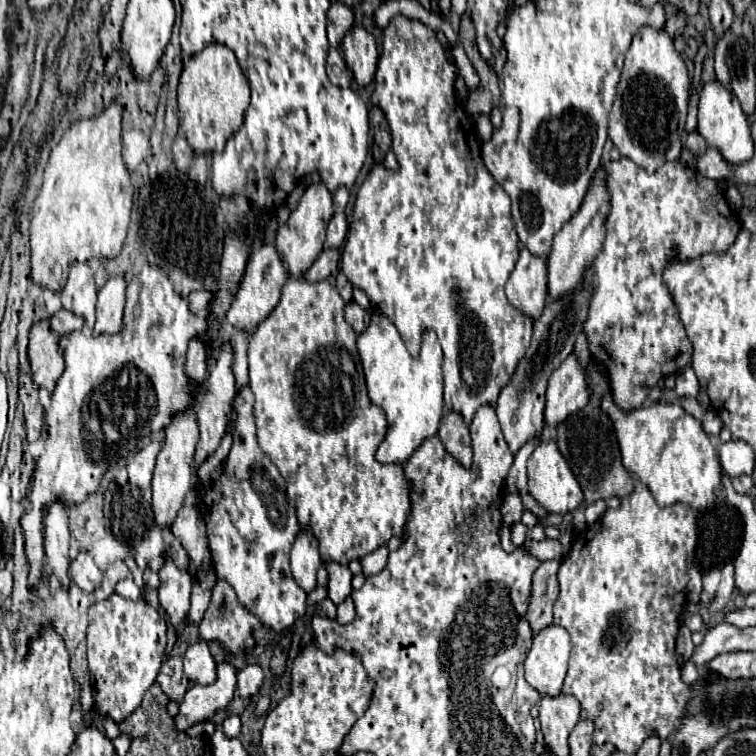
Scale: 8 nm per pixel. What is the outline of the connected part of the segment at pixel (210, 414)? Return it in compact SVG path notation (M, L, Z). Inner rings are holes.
M222 340L222 348L216 360L216 366L210 368L210 376L206 380L206 392L198 396L198 424L200 424L200 440L196 446L194 454L194 466L192 470L198 468L202 460L206 460L218 446L224 434L230 430L230 414L232 414L232 402L236 398L236 380L232 374L232 362L234 362L234 348L230 340Z

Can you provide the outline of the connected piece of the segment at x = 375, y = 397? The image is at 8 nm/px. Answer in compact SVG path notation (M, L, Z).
M372 314L368 330L358 336L358 354L364 368L368 396L384 410L388 420L388 432L376 450L376 460L380 464L404 466L426 438L436 436L442 420L442 348L438 338L428 330L422 340L420 356L412 358L396 326L386 316Z

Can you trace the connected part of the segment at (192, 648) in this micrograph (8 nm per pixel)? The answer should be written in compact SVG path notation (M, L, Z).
M192 642L184 654L184 674L190 682L210 684L216 678L216 660L212 658L206 642Z

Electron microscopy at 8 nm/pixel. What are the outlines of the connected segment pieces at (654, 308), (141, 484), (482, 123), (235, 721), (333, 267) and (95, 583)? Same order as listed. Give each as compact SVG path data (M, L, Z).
M620 158L618 162L606 162L606 172L612 194L612 210L606 222L608 234L604 248L592 262L590 270L584 274L584 280L594 286L594 298L590 302L584 332L588 336L592 356L600 360L610 372L616 406L624 412L632 412L642 406L648 392L646 386L654 386L664 374L678 370L676 362L680 356L682 368L692 360L692 344L678 318L678 308L672 300L672 294L662 278L664 268L672 258L686 262L696 260L708 252L726 250L736 240L740 222L714 180L702 178L698 172L682 168L678 162L664 162L654 174L648 174L630 158Z
M150 442L140 452L136 452L136 456L128 462L130 484L136 484L142 492L151 490L152 472L154 472L154 464L160 448L162 448L160 442Z
M480 116L478 122L476 122L476 128L478 128L478 134L480 134L482 142L490 140L490 136L492 136L492 124L490 124L488 116Z
M228 716L224 722L222 722L222 726L224 726L224 734L228 736L228 738L234 738L234 736L238 736L240 734L240 718L238 716Z
M330 248L330 250L322 250L322 254L316 258L316 262L308 268L308 272L304 274L306 280L316 282L316 280L326 280L330 274L338 272L338 262L340 262L340 252L338 248Z
M80 552L68 568L70 578L84 590L84 592L92 592L94 588L100 586L102 582L102 572L100 568L94 564L92 556L88 552Z

